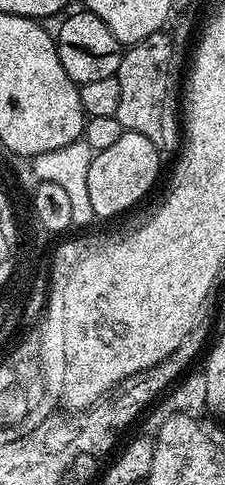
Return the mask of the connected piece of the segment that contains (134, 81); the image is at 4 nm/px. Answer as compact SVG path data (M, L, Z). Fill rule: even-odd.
M158 32L128 47L121 55L115 77L119 80L119 108L117 119L122 131L139 132L162 152L176 151L183 138L179 121L179 82L177 86L177 58L168 33Z

